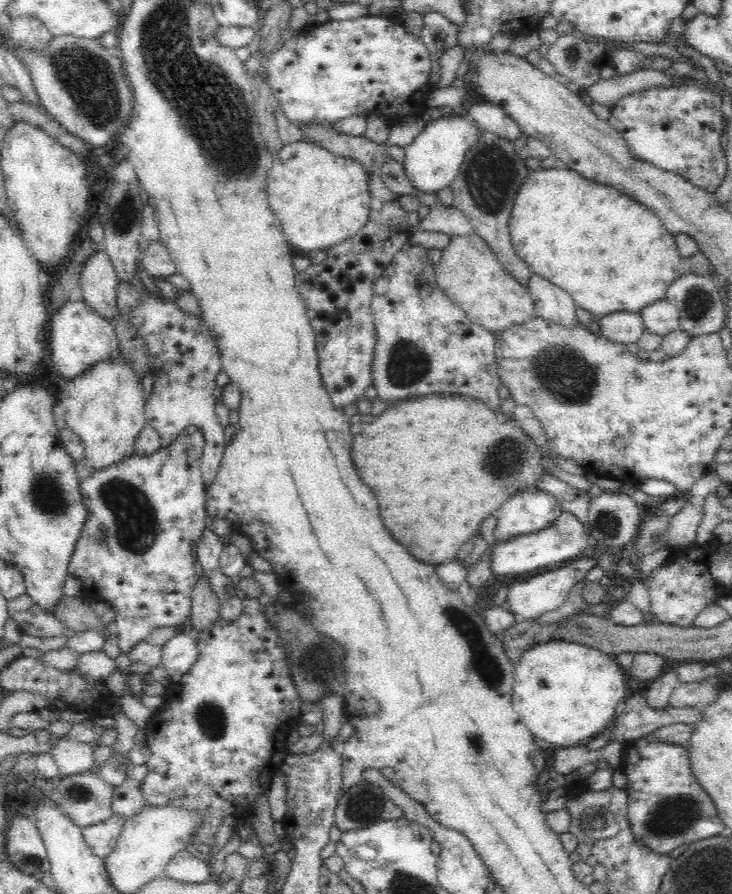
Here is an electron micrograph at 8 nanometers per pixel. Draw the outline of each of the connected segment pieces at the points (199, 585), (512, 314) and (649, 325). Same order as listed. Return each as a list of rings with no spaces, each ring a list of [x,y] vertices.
[[[205,576],[195,582],[191,592],[191,603],[190,622],[199,633],[208,630],[220,617],[221,603],[212,592]]]
[[[474,232],[451,237],[448,246],[442,250],[435,272],[438,286],[450,301],[464,311],[472,323],[479,324],[490,332],[502,332],[509,326],[535,318],[534,301],[527,287],[504,270],[488,244]]]
[[[666,298],[648,304],[638,314],[643,319],[644,329],[661,337],[679,329],[679,311]]]

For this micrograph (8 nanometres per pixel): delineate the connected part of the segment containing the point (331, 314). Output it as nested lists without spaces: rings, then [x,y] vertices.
[[[399,198],[384,202],[380,210],[371,210],[370,218],[355,236],[340,242],[327,250],[328,256],[319,264],[313,264],[306,270],[295,272],[295,285],[307,309],[309,322],[316,335],[318,370],[327,393],[334,406],[341,410],[348,404],[364,398],[364,390],[373,386],[372,361],[376,344],[376,329],[371,312],[374,280],[384,276],[386,266],[407,244],[412,236],[407,212],[399,204]]]

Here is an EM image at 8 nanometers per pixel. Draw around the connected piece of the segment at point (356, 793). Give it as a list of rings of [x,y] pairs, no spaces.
[[[363,779],[339,796],[335,809],[335,825],[342,833],[366,828],[379,820],[402,817],[402,809],[386,798],[378,786]]]

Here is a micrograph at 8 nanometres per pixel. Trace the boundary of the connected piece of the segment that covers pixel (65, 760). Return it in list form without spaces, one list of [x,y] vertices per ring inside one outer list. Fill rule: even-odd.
[[[63,736],[58,738],[56,745],[51,748],[46,746],[57,765],[59,776],[70,776],[82,772],[91,772],[96,763],[92,757],[95,745],[80,743]]]

